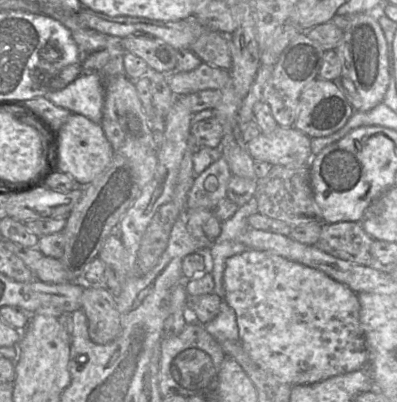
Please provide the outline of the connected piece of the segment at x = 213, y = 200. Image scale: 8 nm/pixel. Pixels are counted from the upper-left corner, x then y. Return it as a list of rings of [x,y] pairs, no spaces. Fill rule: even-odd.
[[[221,155],[217,161],[195,177],[187,195],[185,210],[211,210],[226,197],[231,176],[228,163]]]

